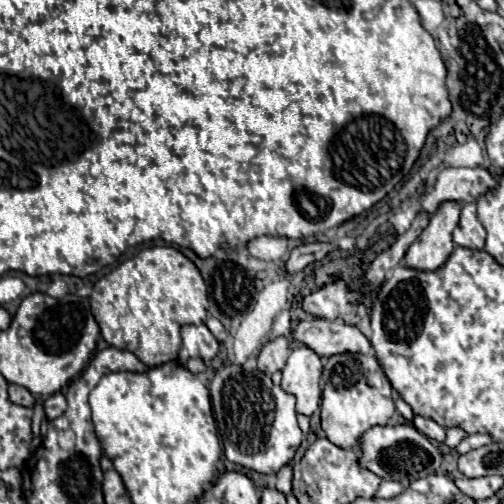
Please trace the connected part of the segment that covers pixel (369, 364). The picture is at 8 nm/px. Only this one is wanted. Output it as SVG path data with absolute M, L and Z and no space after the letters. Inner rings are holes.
M350 352L334 354L326 358L322 370L322 430L336 446L356 448L372 426L384 426L392 418L396 412L392 396L394 390L374 356Z

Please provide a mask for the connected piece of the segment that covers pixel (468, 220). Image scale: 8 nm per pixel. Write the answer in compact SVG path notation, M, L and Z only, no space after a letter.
M464 204L460 212L460 222L454 230L454 244L462 248L482 250L486 240L486 230L476 216L476 204Z

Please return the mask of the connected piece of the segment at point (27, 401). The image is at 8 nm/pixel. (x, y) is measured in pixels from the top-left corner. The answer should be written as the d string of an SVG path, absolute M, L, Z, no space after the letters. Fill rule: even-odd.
M16 384L8 386L8 398L10 398L10 402L14 402L18 406L24 406L24 408L32 408L36 404L36 398L26 388L16 386Z

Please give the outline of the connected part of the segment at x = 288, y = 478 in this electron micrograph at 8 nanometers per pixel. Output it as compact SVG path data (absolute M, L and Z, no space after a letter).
M284 466L284 468L276 474L274 486L276 486L284 496L288 496L288 494L290 494L290 482L292 482L292 466Z

